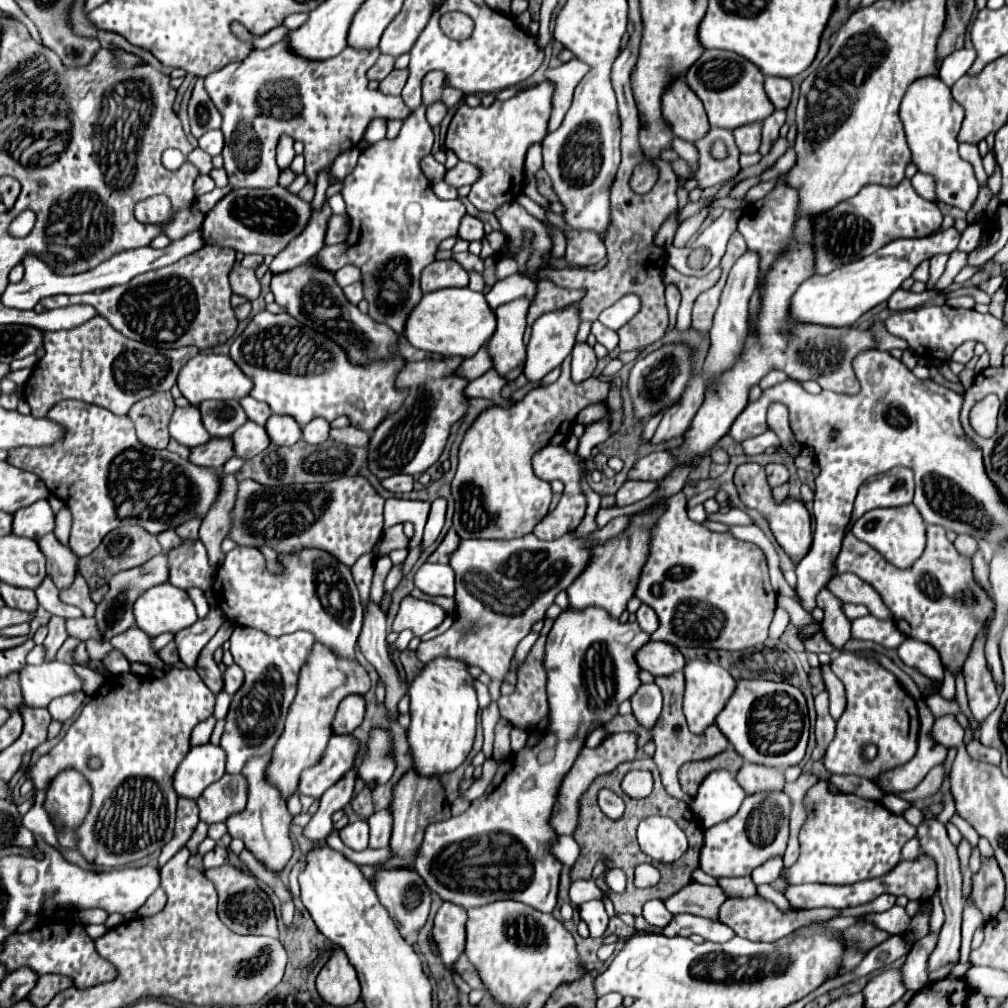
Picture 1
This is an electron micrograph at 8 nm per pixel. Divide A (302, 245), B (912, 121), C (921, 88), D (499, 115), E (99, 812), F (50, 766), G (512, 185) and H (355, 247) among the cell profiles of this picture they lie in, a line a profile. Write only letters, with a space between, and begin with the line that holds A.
A
B C
D G
E F
H

